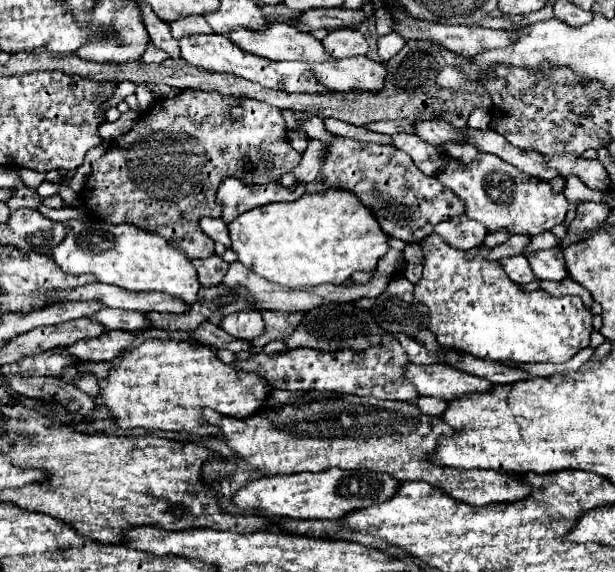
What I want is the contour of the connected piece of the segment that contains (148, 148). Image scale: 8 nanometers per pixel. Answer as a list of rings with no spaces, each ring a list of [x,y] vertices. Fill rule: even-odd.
[[[183,90],[181,94],[177,94],[177,96],[173,96],[173,98],[165,98],[165,100],[161,100],[161,106],[151,106],[149,112],[145,112],[145,118],[139,118],[137,124],[135,124],[135,128],[131,128],[125,136],[121,136],[121,138],[125,138],[125,148],[123,148],[123,146],[113,146],[113,148],[109,148],[97,162],[91,164],[93,172],[91,172],[91,176],[87,178],[87,182],[85,182],[85,192],[91,192],[91,204],[93,204],[93,208],[95,208],[95,220],[109,222],[109,224],[123,224],[123,222],[127,222],[127,224],[133,224],[133,226],[137,226],[137,228],[141,228],[141,230],[145,230],[145,232],[163,236],[173,248],[183,250],[183,252],[189,256],[189,260],[195,260],[195,258],[209,258],[209,256],[213,254],[215,242],[213,242],[211,238],[207,238],[207,234],[199,228],[199,218],[203,218],[203,216],[217,218],[217,216],[219,216],[219,206],[215,204],[215,192],[217,192],[219,184],[221,184],[225,178],[229,178],[229,176],[241,178],[241,180],[247,182],[247,184],[263,184],[263,182],[269,182],[269,180],[265,180],[265,170],[261,168],[259,162],[253,164],[253,168],[247,170],[245,176],[243,176],[243,164],[245,164],[243,158],[247,158],[247,160],[249,160],[249,158],[257,160],[257,158],[255,158],[255,156],[259,154],[257,148],[263,148],[265,152],[269,152],[269,156],[271,156],[271,166],[283,166],[283,174],[291,172],[291,170],[301,162],[301,156],[303,156],[303,154],[291,148],[291,144],[285,140],[285,134],[287,134],[287,124],[285,124],[285,118],[283,118],[281,110],[279,110],[279,108],[273,108],[273,106],[269,106],[269,104],[265,104],[265,102],[259,102],[259,100],[249,100],[249,98],[247,98],[247,104],[245,104],[245,100],[231,98],[231,96],[221,96],[221,94],[217,94],[217,92],[203,92],[203,90]],[[235,106],[243,106],[243,116],[241,116],[241,118],[233,118],[233,116],[231,116],[231,108],[235,108]],[[183,138],[187,138],[187,143],[188,138],[190,138],[201,145],[201,154],[197,154],[197,152],[183,152],[183,148],[159,148],[159,144],[163,144],[165,140],[171,142],[171,140]]]

